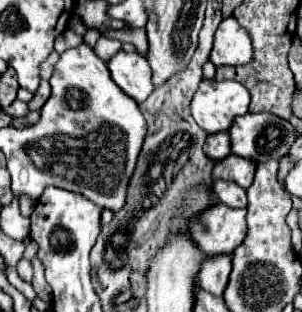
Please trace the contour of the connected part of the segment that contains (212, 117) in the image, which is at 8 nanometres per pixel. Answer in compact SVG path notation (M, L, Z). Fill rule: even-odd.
M203 79L199 83L199 89L195 91L191 99L191 115L197 121L197 125L207 133L219 133L227 131L235 117L245 115L249 109L249 91L237 83L237 81L215 81L215 79Z

